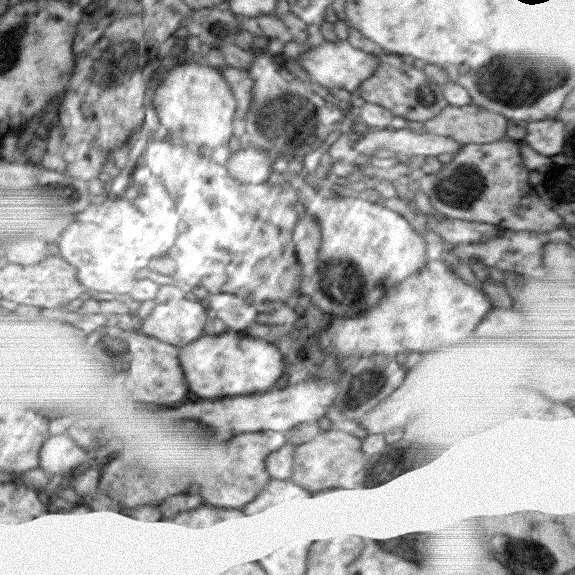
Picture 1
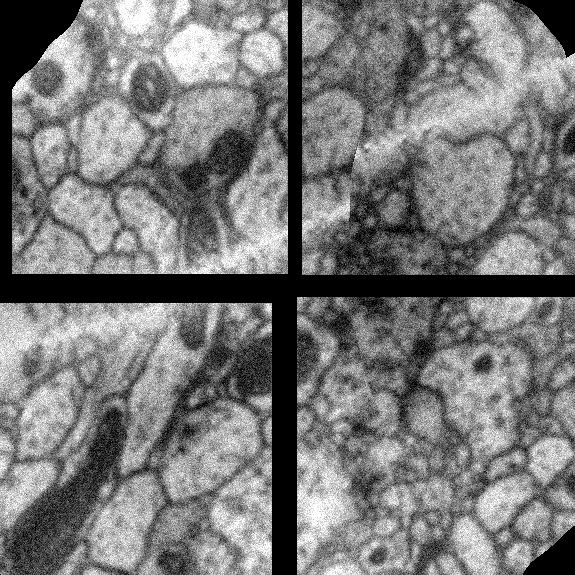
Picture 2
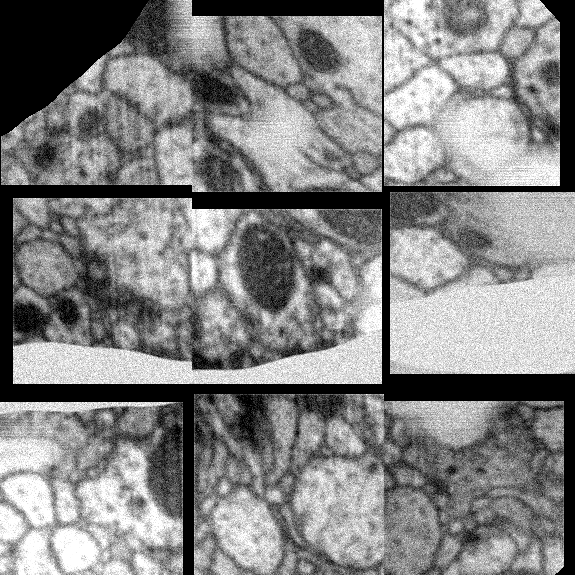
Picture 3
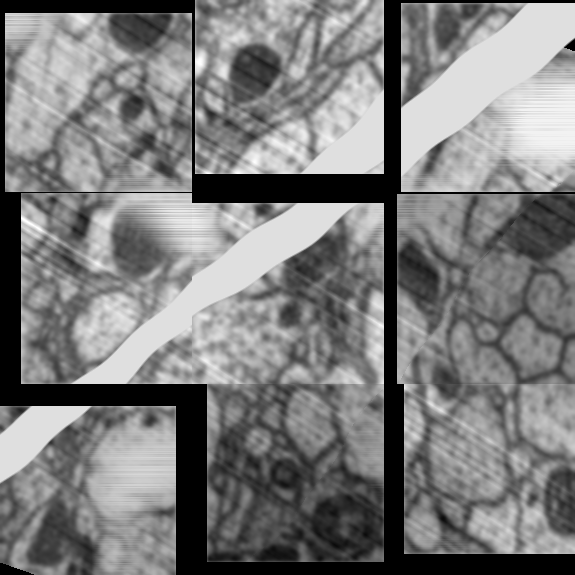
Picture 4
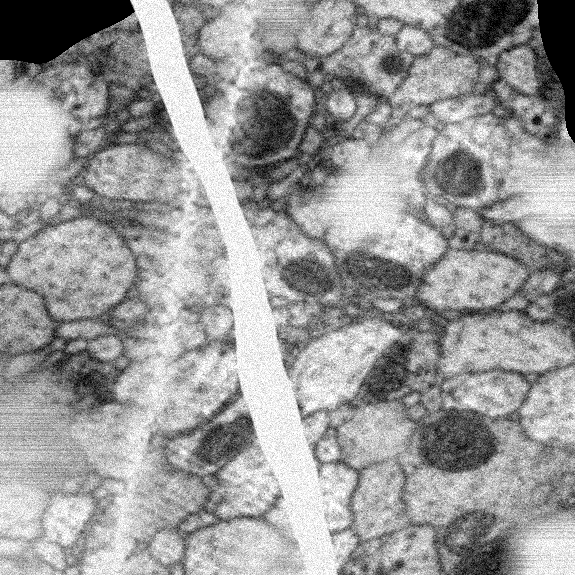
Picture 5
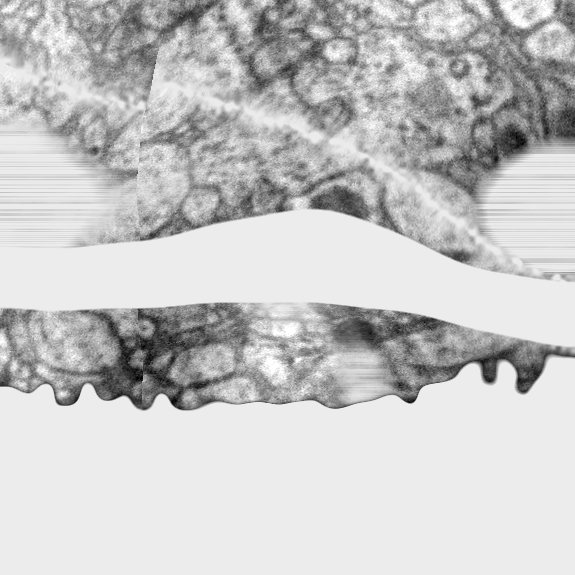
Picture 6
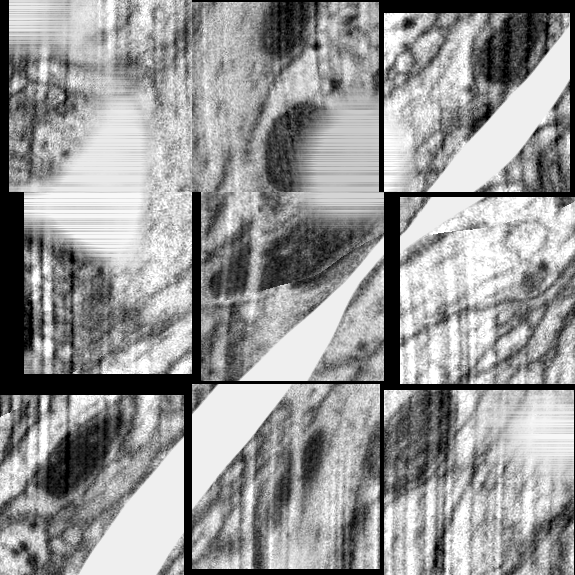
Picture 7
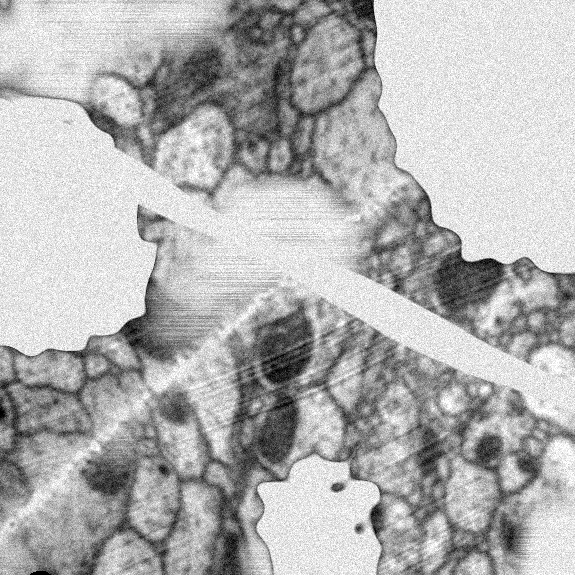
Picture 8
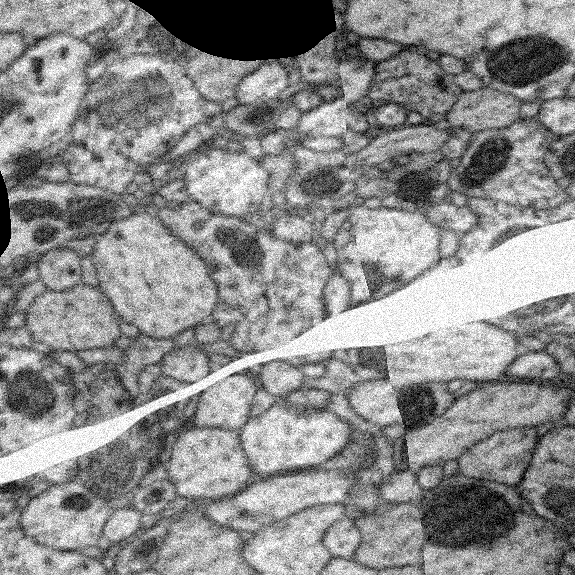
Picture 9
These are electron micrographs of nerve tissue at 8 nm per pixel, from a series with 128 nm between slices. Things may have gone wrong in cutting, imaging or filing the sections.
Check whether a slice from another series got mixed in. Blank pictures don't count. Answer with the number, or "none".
7

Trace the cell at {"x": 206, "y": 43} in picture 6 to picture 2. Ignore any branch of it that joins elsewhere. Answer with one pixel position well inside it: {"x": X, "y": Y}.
{"x": 480, "y": 385}

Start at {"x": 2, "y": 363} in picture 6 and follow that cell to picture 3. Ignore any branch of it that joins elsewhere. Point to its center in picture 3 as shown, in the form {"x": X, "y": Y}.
{"x": 484, "y": 548}

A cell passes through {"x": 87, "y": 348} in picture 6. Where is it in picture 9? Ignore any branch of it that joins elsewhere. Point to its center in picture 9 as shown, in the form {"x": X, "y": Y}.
{"x": 84, "y": 318}

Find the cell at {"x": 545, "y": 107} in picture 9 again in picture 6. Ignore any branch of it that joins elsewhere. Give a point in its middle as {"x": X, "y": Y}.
{"x": 523, "y": 3}

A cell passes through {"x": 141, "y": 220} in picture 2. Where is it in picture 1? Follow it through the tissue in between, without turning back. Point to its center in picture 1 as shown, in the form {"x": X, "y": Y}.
{"x": 227, "y": 477}

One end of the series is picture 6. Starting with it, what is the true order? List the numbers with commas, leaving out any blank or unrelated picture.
6, 2, 3, 8, 5, 4, 1, 9

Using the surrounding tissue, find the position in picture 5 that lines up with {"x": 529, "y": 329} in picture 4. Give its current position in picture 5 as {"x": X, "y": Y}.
{"x": 336, "y": 492}

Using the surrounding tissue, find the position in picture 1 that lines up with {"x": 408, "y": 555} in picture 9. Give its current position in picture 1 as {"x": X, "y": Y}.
{"x": 336, "y": 482}

